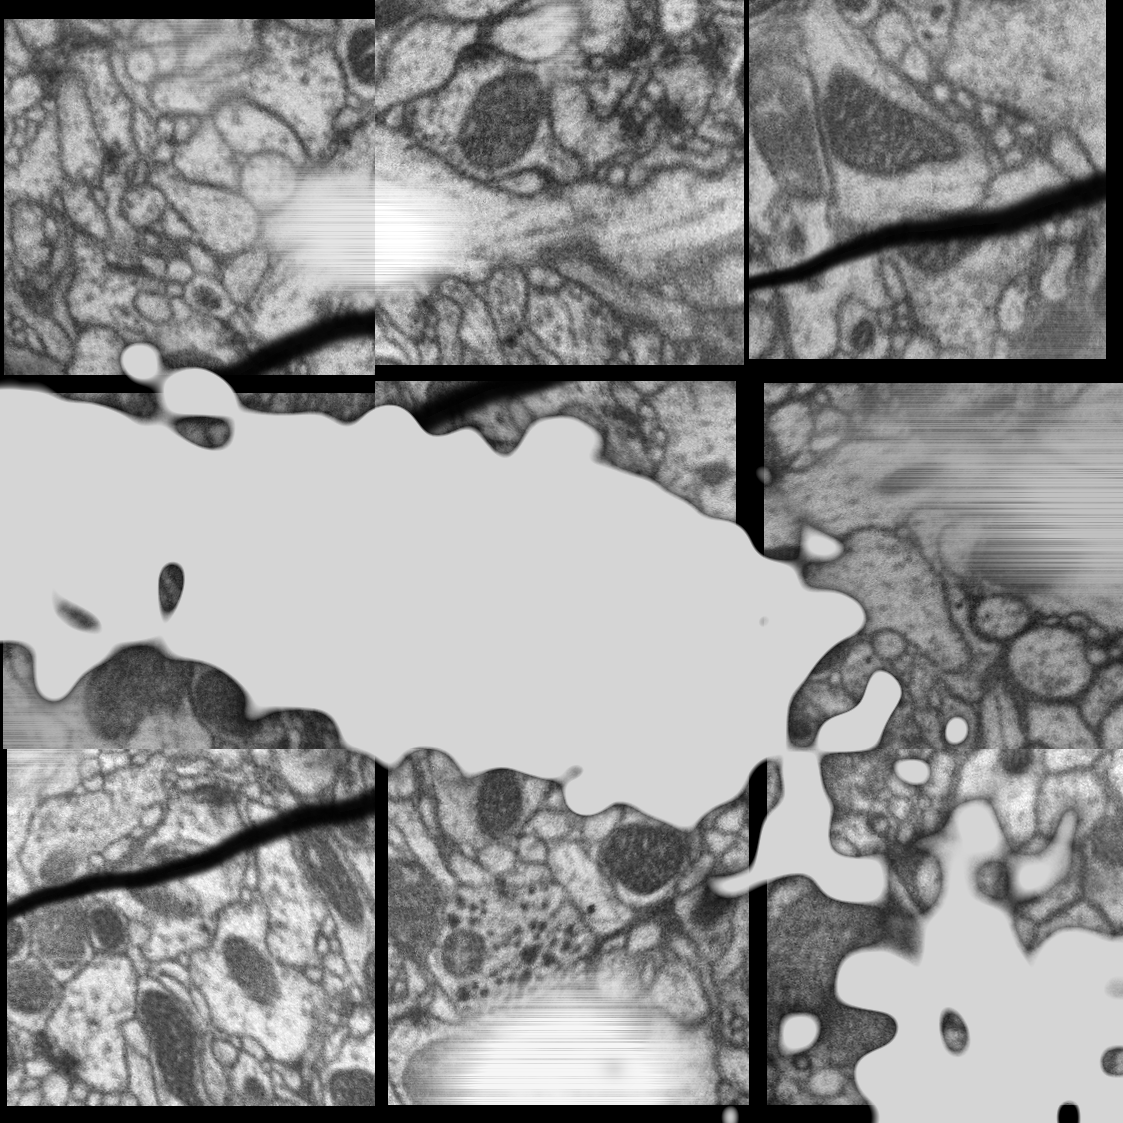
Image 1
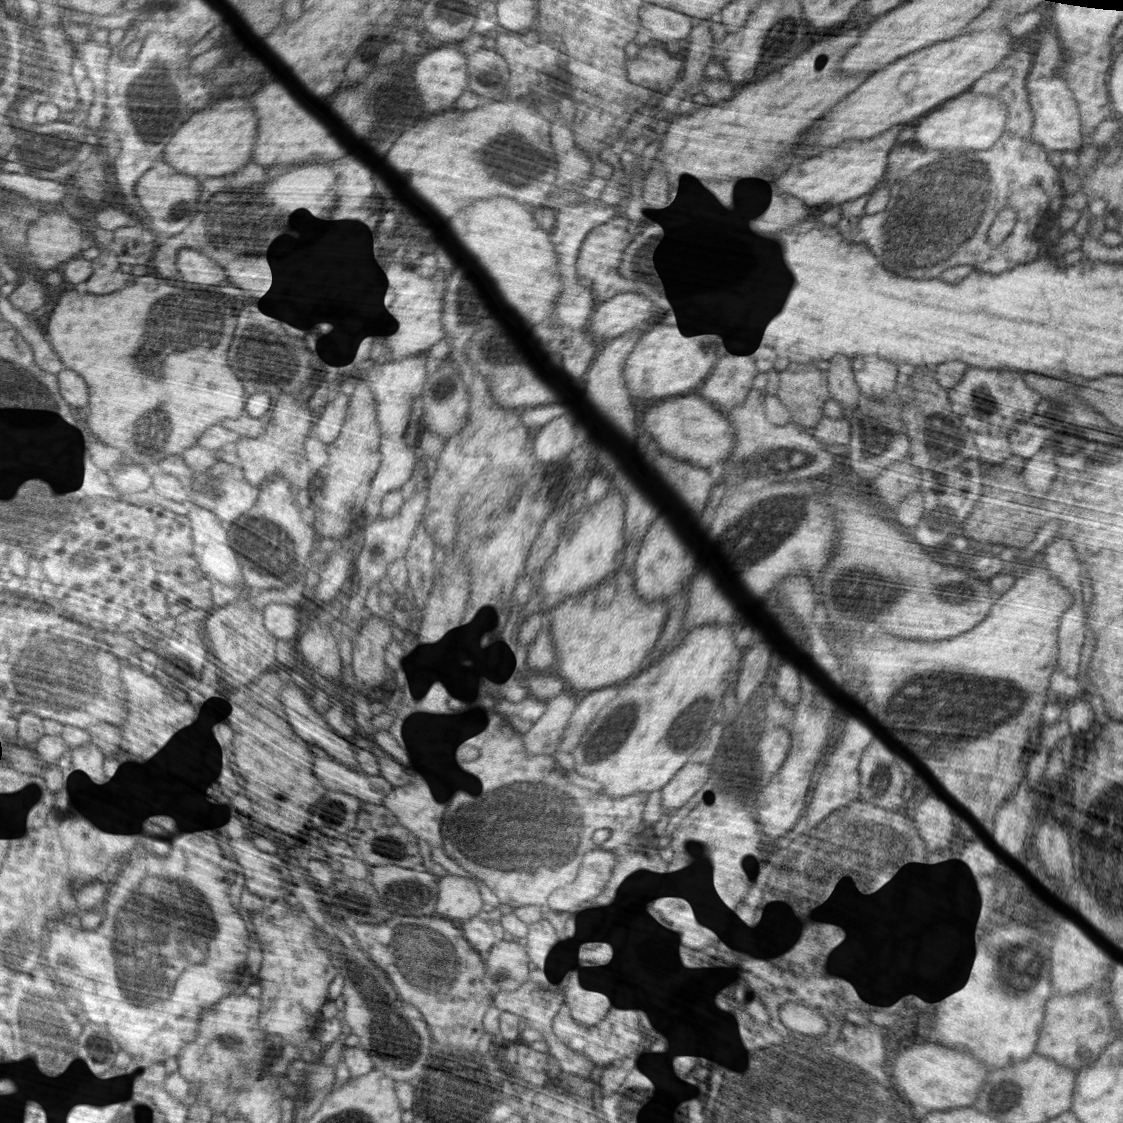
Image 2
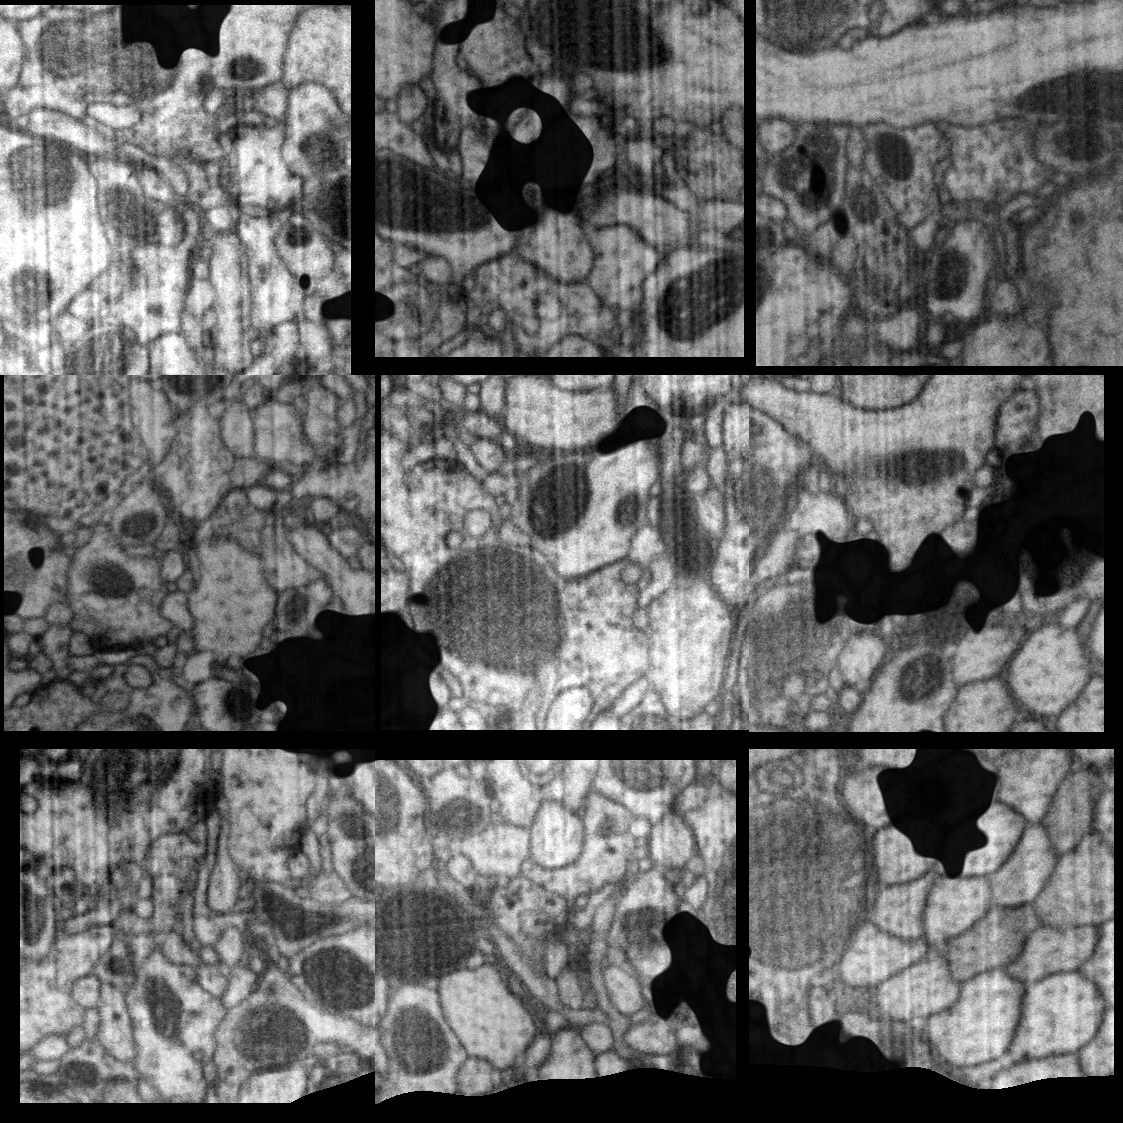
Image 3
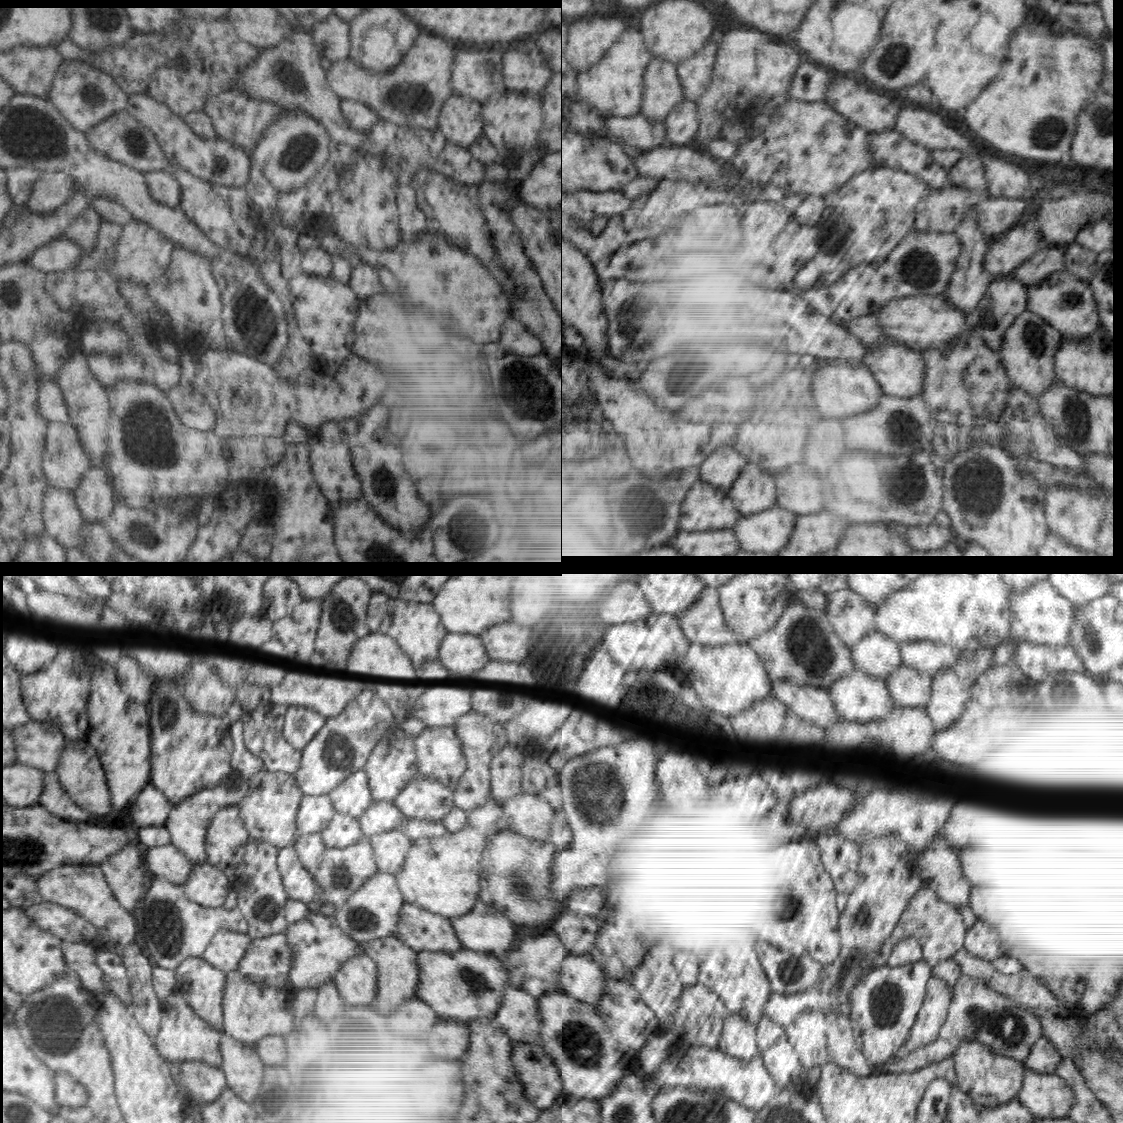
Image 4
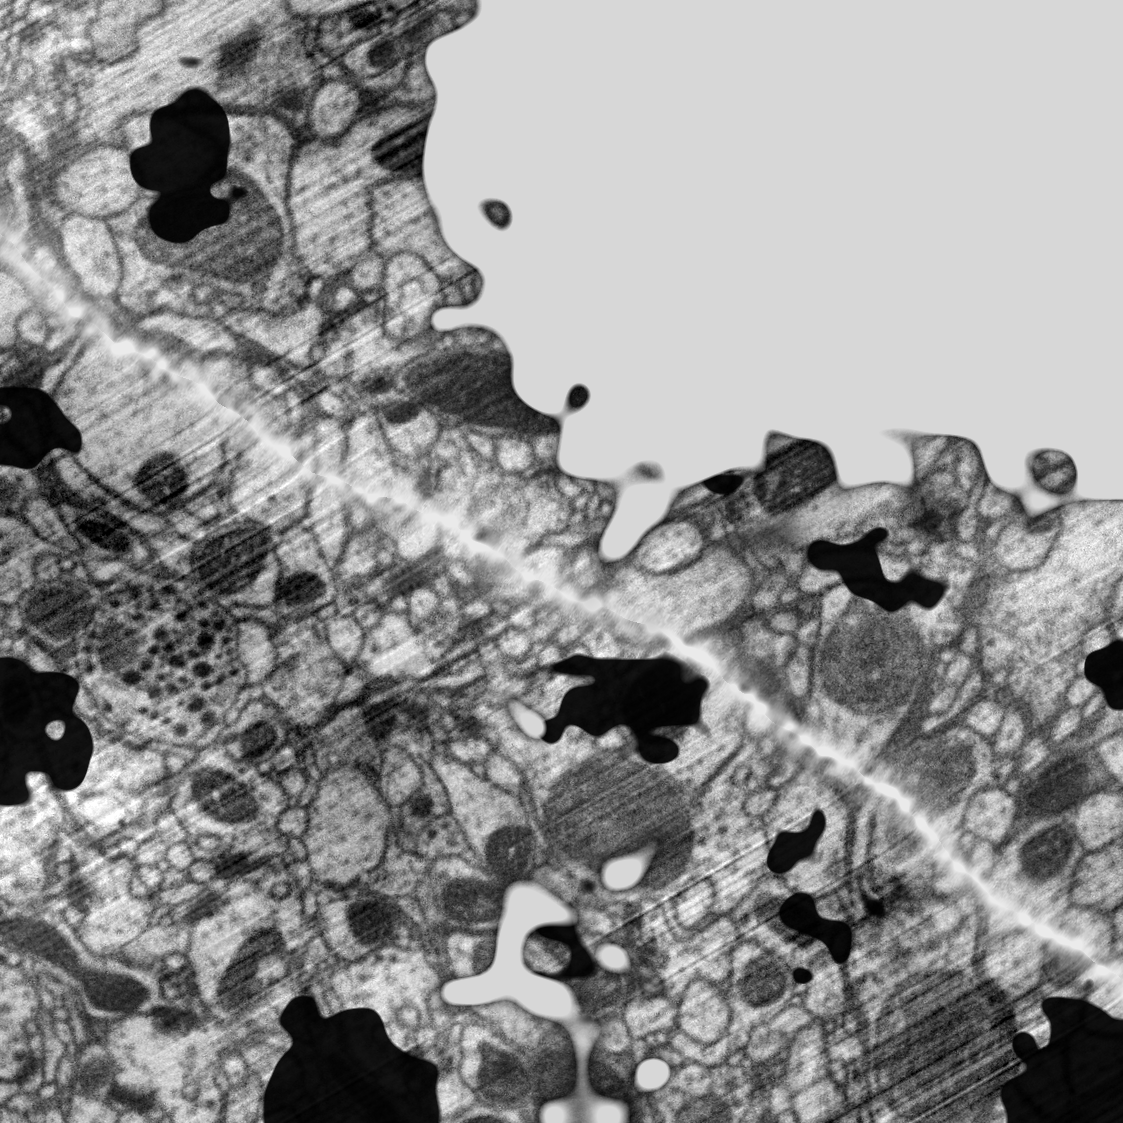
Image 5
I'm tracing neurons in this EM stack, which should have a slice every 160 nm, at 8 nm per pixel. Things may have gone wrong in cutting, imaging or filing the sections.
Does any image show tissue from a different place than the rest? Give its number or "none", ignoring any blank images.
4

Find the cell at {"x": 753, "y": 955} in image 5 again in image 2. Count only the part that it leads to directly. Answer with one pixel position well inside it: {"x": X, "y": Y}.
{"x": 621, "y": 1034}

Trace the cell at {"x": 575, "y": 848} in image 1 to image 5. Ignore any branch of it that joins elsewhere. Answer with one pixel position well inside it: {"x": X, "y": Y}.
{"x": 257, "y": 652}

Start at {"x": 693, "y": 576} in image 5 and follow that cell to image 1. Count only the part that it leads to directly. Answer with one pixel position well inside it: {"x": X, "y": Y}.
{"x": 223, "y": 221}

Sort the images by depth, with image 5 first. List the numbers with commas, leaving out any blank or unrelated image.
5, 3, 2, 1

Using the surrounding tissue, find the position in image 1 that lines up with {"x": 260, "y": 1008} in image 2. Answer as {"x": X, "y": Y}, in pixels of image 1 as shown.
{"x": 264, "y": 927}

